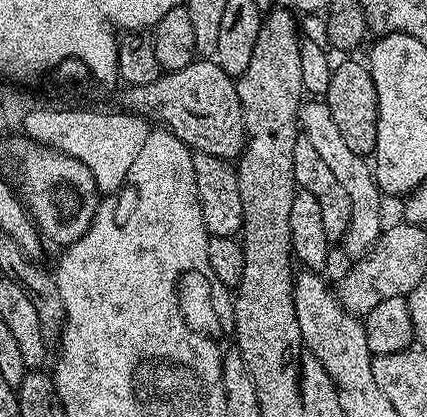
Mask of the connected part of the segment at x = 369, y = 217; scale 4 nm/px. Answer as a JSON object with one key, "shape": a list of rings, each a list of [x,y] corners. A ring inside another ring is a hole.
{"shape":[[[311,98],[299,109],[299,126],[302,135],[313,142],[317,155],[325,158],[329,170],[333,170],[337,182],[345,186],[345,194],[351,199],[351,225],[345,237],[347,252],[351,258],[362,258],[371,251],[372,246],[379,240],[379,233],[385,227],[383,216],[379,213],[379,199],[381,193],[379,185],[375,182],[375,173],[372,165],[364,157],[353,154],[349,145],[341,138],[337,125],[333,123],[333,114],[329,114],[329,106],[319,98]]]}

